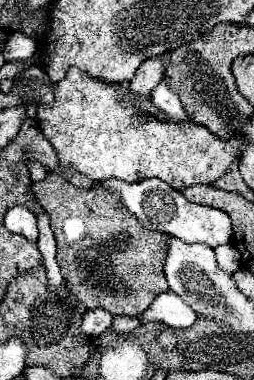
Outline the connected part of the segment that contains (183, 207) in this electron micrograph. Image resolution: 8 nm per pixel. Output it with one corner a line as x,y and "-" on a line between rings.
107,178
107,180
101,180
101,186
105,186
107,190
113,190
121,198
125,208
131,214
135,214
135,218
149,230
173,234
173,236
181,238
183,242
203,242
211,248
231,242
231,236
233,236
231,218
223,210
193,204
181,192
177,192
175,188
167,186
165,182
161,182
157,178
149,178
149,180
141,180
141,182
133,182
133,184
127,184
127,182
115,180
115,178

